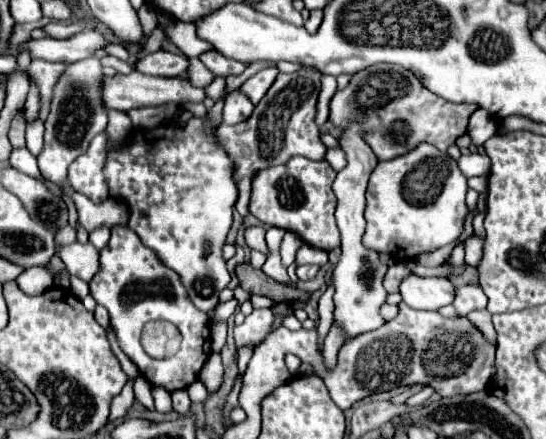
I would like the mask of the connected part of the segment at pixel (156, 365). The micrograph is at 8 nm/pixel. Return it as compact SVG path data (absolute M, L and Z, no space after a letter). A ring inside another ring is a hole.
M112 226L112 236L106 248L100 250L100 270L90 280L90 294L98 304L110 312L110 324L116 330L122 350L138 366L140 374L152 384L162 386L168 392L188 388L202 370L204 362L210 356L210 318L208 314L192 306L180 276L174 270L168 270L160 258L142 244L136 232L130 226ZM148 320L168 320L182 334L182 346L178 354L166 360L154 360L148 356L140 344L142 326Z

